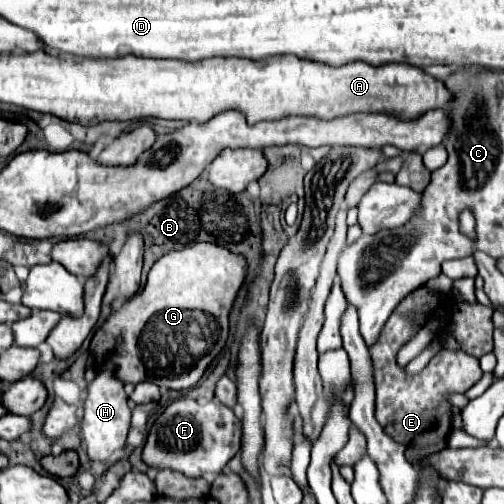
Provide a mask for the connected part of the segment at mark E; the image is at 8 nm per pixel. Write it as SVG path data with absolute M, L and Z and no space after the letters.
M417 288L409 294L385 322L381 336L373 346L369 346L373 364L375 364L375 382L377 382L377 406L375 418L395 442L405 444L409 448L427 448L439 442L445 442L451 432L451 394L465 394L479 378L483 376L479 368L479 360L463 350L441 350L435 354L429 364L417 372L407 374L405 366L397 364L397 352L405 342L409 342L417 330L421 320L439 306L441 294L431 288Z

